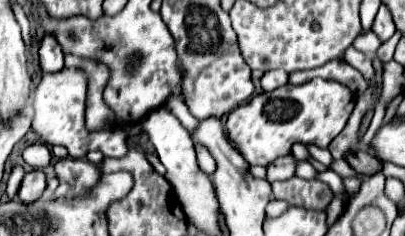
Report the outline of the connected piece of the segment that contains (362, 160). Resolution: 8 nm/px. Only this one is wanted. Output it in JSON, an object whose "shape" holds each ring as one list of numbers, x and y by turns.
{"shape":[[362,149,348,153,348,155,346,155,346,161,348,161,348,165,350,165,354,171,364,173,364,175,374,175,376,171,382,169,380,161,378,161,374,155,370,155,370,153,362,151]]}

